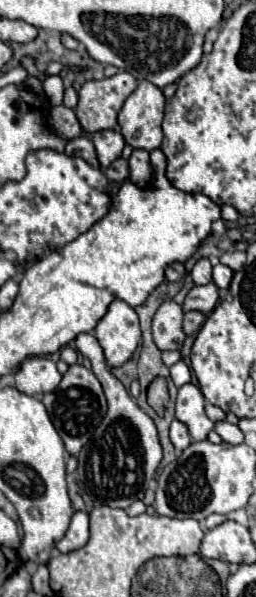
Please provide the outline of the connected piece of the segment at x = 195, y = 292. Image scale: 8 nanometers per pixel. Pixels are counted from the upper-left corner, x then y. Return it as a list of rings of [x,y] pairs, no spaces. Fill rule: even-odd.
[[[211,282],[211,284],[205,284],[205,286],[193,286],[189,290],[189,294],[185,296],[185,302],[183,302],[183,312],[191,312],[191,310],[197,310],[197,312],[203,312],[203,314],[209,314],[215,304],[217,304],[217,292],[219,288]]]

